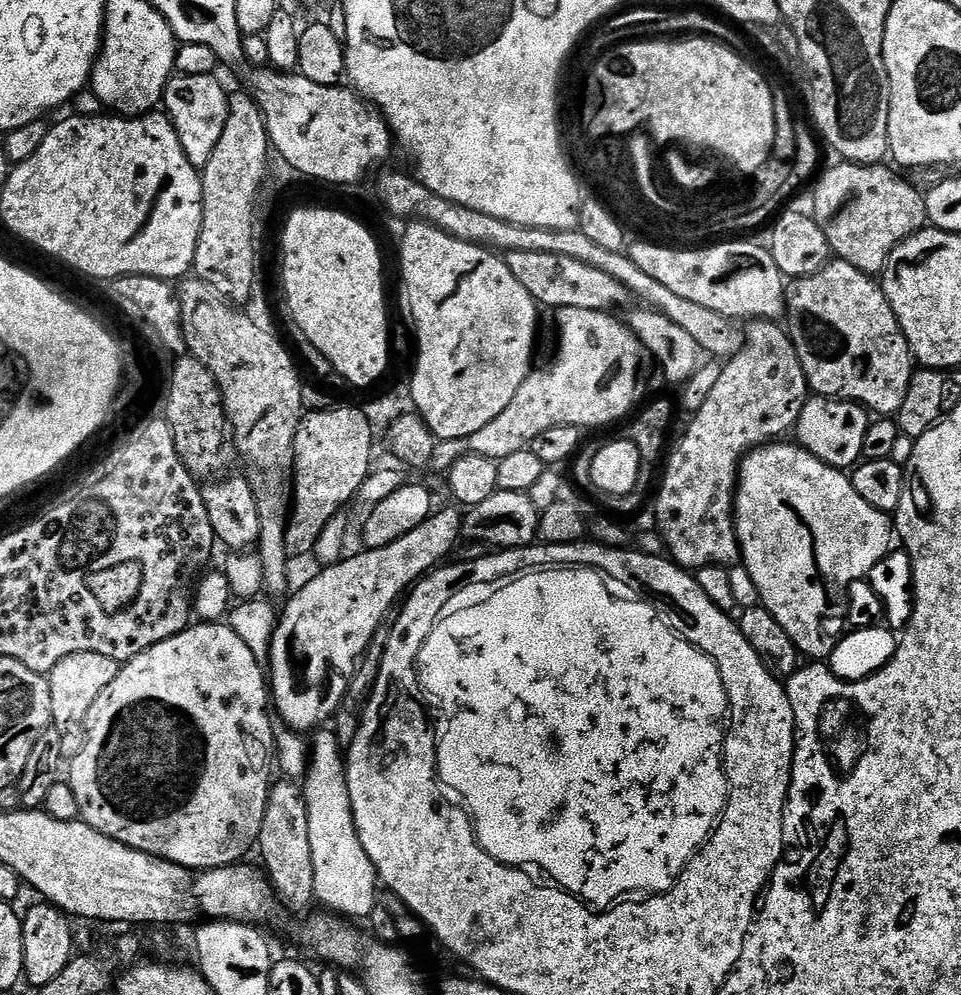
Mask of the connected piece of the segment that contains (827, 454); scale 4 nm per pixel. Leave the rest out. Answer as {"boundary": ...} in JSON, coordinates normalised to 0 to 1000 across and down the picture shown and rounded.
{"boundary":[[[842,400],[837,405],[837,411],[828,425],[826,438],[829,438],[827,441],[831,449],[850,458],[856,466],[882,472],[896,465],[897,444],[901,440],[904,425],[904,415],[888,403],[873,400]]]}

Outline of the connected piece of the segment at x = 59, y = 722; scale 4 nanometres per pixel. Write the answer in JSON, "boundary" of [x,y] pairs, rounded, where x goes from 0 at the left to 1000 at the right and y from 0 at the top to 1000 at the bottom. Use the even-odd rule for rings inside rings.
{"boundary":[[[82,655],[73,657],[56,669],[56,673],[48,676],[50,683],[50,708],[53,731],[62,739],[62,757],[69,762],[77,761],[81,754],[85,754],[87,745],[87,727],[94,718],[94,710],[119,685],[119,681],[125,676],[126,668],[119,661],[110,661],[110,657],[94,657]]]}

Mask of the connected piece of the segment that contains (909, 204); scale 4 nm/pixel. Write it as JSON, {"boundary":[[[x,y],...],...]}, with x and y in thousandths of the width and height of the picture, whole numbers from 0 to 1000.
{"boundary":[[[870,163],[851,181],[845,197],[844,216],[860,237],[865,252],[893,271],[919,274],[920,264],[928,252],[966,225],[963,194],[931,177],[920,165]]]}

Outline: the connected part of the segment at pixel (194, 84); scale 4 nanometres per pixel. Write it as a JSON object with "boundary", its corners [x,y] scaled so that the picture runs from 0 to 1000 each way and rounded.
{"boundary":[[[180,75],[173,86],[169,102],[170,112],[179,122],[194,159],[206,171],[210,171],[214,163],[219,163],[219,155],[223,155],[223,147],[227,147],[227,139],[231,139],[239,108],[239,96],[233,93],[232,86],[225,79],[224,75]]]}

